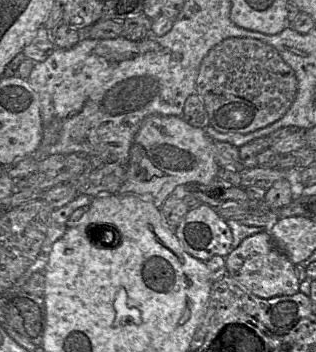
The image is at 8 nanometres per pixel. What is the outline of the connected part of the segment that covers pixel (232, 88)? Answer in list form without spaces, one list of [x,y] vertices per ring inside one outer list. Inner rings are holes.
[[[231,37],[202,60],[195,93],[202,100],[209,126],[221,133],[248,134],[279,120],[293,104],[298,82],[277,50],[253,38]]]

